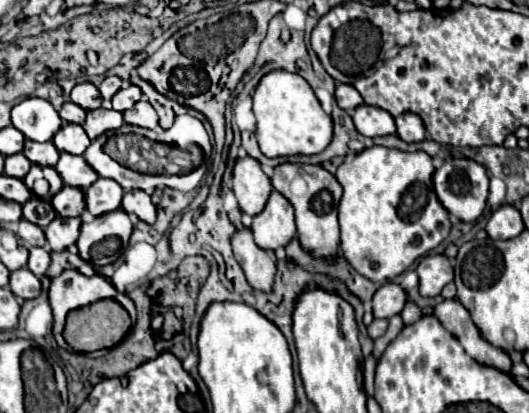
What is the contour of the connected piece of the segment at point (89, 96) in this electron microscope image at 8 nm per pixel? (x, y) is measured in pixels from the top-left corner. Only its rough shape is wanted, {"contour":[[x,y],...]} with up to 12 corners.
{"contour":[[90,82],[72,88],[72,102],[84,110],[102,106],[100,92]]}

